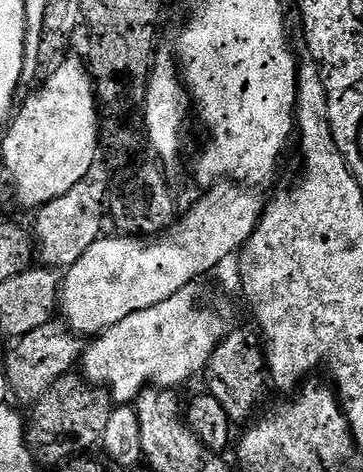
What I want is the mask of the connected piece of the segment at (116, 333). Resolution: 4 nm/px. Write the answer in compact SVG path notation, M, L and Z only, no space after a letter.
M187 287L176 291L172 299L164 303L156 303L156 307L144 307L144 311L136 311L128 315L120 323L106 330L105 333L95 336L92 344L83 352L80 369L87 381L98 387L105 387L112 391L112 397L118 403L134 403L143 389L157 387L173 390L182 385L193 373L207 368L210 356L228 332L226 321L214 309L201 309L198 306L198 297L193 288Z

